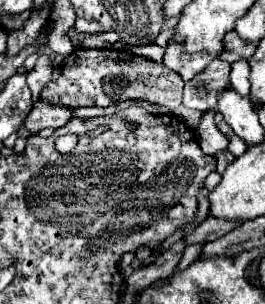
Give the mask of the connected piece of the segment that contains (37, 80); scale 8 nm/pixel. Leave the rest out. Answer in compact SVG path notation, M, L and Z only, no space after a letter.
M38 57L36 67L28 73L28 87L30 87L32 95L34 95L34 101L40 99L40 89L50 81L50 77L52 77L52 67L50 67L50 63L44 61L42 57Z

